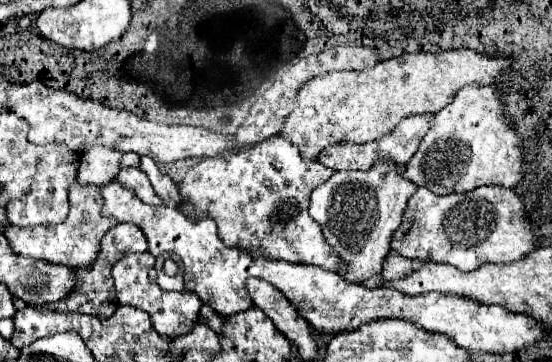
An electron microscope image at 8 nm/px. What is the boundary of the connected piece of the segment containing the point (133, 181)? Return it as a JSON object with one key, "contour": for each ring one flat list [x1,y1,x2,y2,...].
{"contour":[[125,168,123,172,119,172,117,180,121,184,125,184,129,190,133,190,145,204,155,204,155,206,163,204,163,200,155,194,155,190,153,190,153,186,151,186,151,182,143,170]]}

